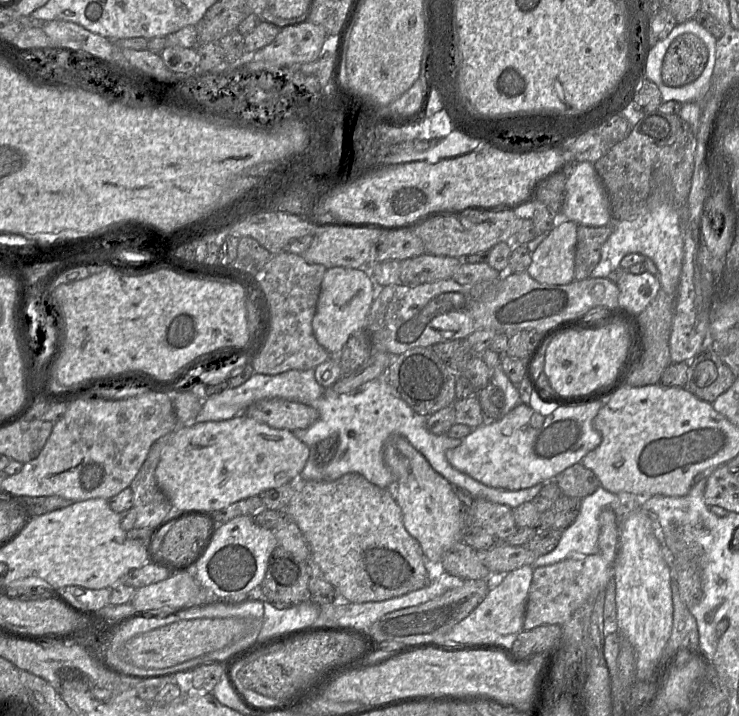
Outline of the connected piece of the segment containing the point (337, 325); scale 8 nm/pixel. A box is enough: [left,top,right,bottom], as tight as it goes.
[312,267,374,355]

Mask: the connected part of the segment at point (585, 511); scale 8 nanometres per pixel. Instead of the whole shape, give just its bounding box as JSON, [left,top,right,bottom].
[532,485,622,568]

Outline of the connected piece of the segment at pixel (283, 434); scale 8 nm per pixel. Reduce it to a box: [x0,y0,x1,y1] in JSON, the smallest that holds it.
[155,414,310,514]

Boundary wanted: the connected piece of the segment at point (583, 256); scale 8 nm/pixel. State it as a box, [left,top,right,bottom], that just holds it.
[575,222,614,280]

